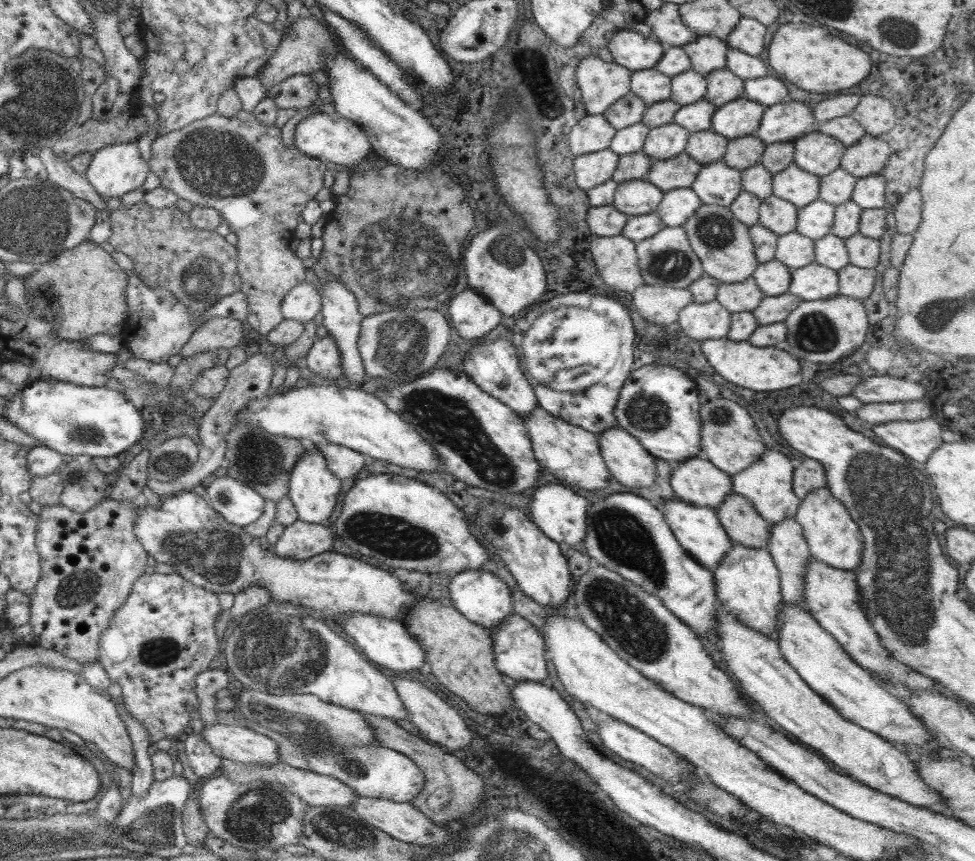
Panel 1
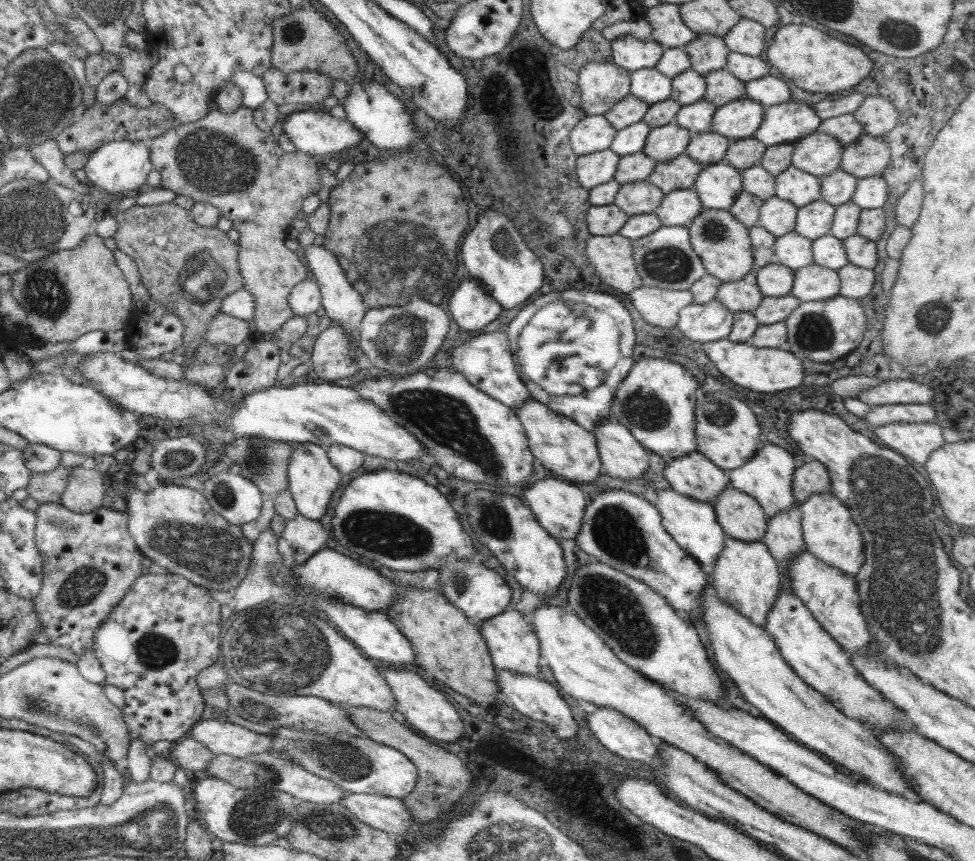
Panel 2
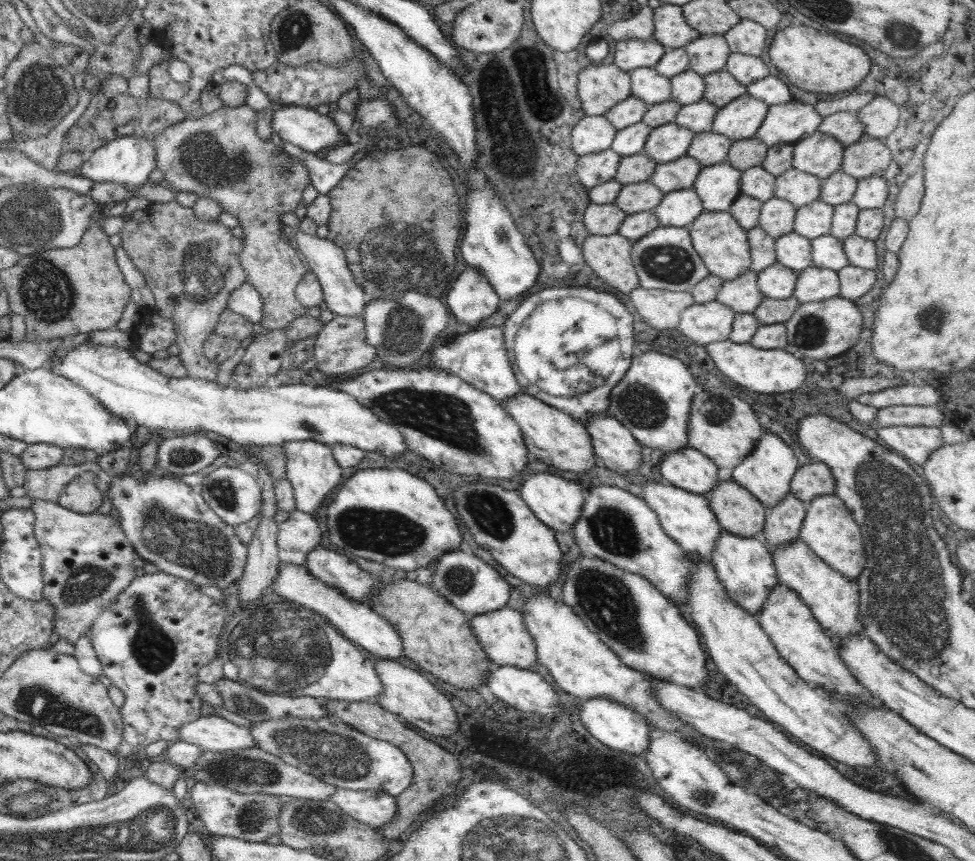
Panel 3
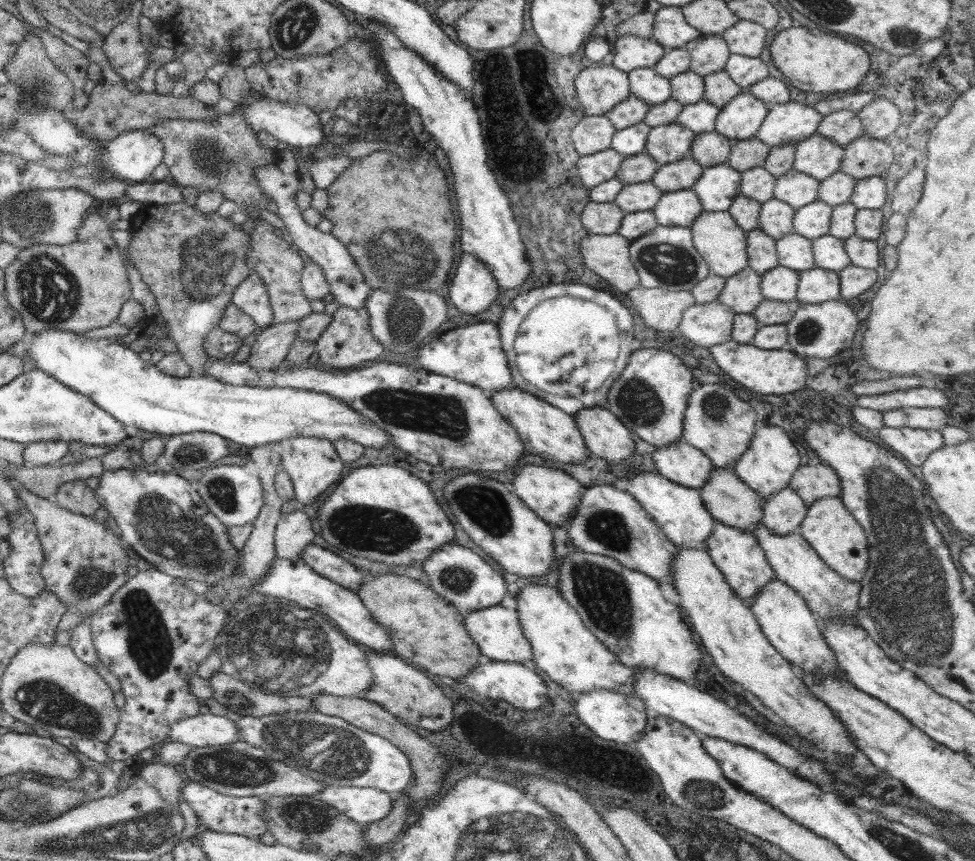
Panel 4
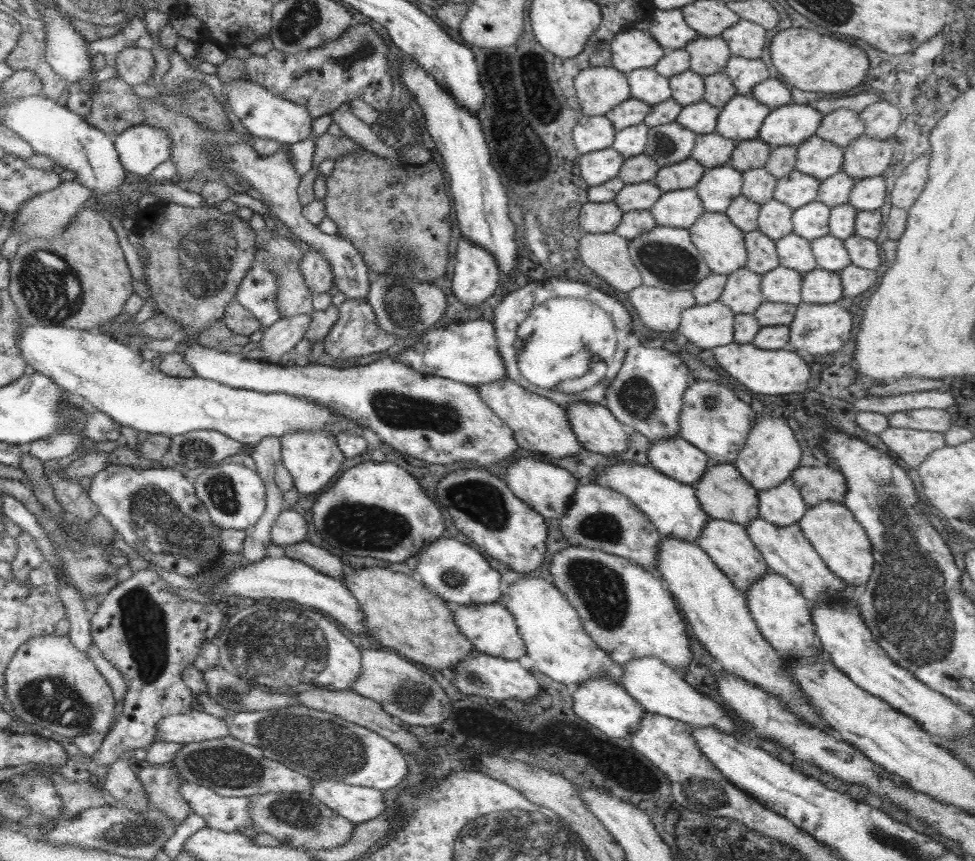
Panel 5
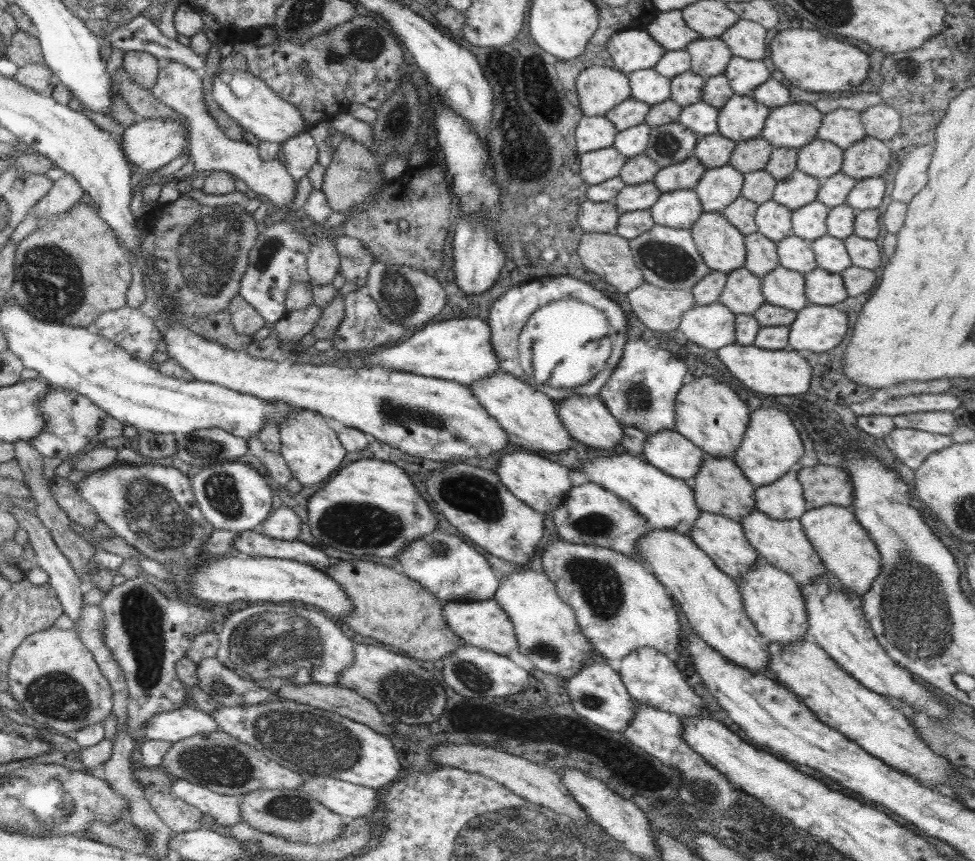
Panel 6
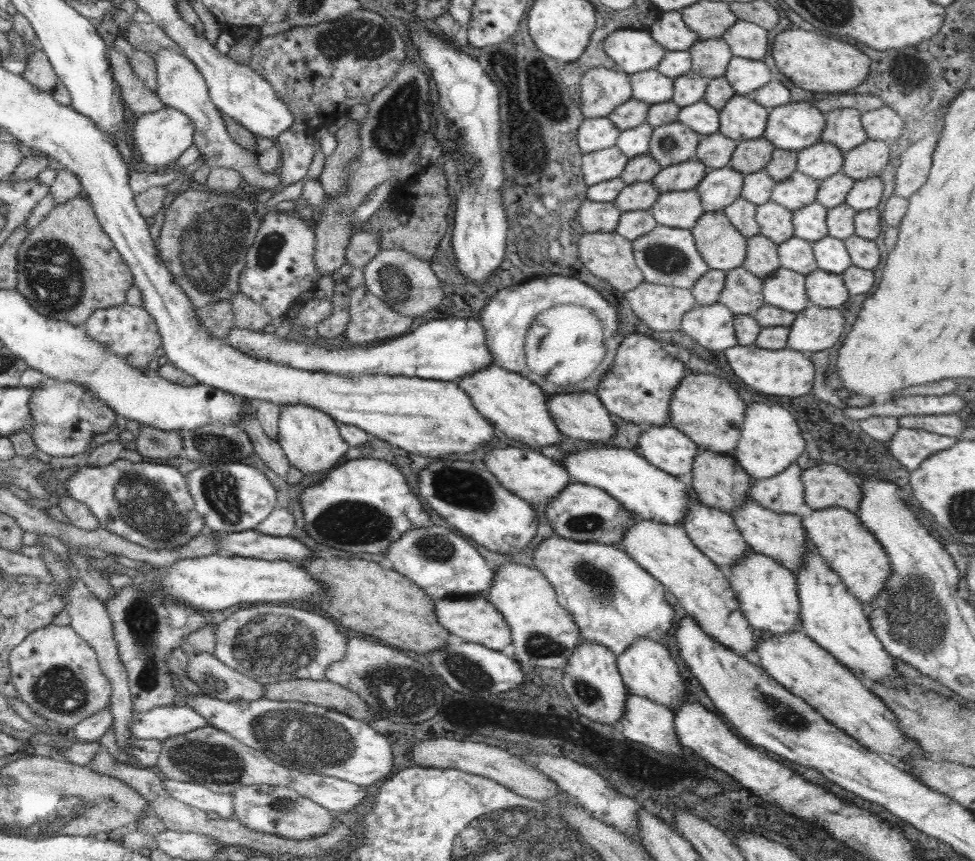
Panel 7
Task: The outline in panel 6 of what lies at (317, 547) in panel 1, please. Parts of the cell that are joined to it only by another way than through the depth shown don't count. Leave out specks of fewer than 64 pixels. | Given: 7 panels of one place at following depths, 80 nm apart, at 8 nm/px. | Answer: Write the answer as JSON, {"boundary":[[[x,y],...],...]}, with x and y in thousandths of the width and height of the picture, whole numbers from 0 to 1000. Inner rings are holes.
{"boundary":[[[286,588],[281,595],[277,595],[269,611],[273,623],[304,628],[309,617],[309,604],[299,591]]]}

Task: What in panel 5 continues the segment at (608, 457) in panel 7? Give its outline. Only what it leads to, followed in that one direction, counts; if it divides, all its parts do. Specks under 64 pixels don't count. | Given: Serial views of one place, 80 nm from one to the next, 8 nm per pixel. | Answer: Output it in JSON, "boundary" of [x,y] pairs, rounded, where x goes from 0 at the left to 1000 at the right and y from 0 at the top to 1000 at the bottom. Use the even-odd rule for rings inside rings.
{"boundary":[[[636,537],[622,544],[619,555],[613,555],[619,564],[637,571],[658,593],[679,623],[689,623],[697,627],[713,627],[720,620],[727,599],[720,592],[713,575],[713,567],[681,553],[667,539]]]}

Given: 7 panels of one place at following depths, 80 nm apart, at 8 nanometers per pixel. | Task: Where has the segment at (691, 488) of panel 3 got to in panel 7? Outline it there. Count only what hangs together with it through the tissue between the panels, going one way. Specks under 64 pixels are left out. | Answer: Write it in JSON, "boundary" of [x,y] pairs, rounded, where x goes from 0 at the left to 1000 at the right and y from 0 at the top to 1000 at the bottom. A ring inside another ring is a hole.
{"boundary":[[[667,495],[654,510],[655,526],[667,539],[689,553],[711,548],[711,537],[718,519],[690,495]]]}

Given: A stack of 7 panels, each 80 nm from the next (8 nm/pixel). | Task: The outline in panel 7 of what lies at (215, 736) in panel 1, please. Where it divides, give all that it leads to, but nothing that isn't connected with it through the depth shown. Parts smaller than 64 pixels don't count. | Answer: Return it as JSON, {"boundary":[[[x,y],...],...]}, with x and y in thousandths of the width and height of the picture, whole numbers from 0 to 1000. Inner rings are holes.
{"boundary":[[[193,820],[162,821],[150,827],[137,827],[132,844],[142,858],[168,859],[191,852],[214,839]]]}

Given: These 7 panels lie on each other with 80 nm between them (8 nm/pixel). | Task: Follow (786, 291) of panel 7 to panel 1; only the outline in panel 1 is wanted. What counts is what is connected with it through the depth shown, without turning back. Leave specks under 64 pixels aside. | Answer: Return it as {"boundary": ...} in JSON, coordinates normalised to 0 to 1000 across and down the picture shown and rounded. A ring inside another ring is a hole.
{"boundary":[[[794,300],[791,303],[778,305],[771,322],[784,344],[800,344],[810,334],[811,312]]]}

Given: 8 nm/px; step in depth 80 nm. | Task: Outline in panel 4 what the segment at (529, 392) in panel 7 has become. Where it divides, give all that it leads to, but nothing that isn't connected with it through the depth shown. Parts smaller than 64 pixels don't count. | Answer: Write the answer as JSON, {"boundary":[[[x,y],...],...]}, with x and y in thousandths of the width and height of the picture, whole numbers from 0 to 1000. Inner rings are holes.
{"boundary":[[[529,448],[512,453],[503,462],[511,479],[525,492],[539,525],[566,530],[568,537],[576,537],[576,542],[579,544],[586,539],[604,538],[605,527],[597,503],[593,502],[593,497],[591,497],[588,483]]]}

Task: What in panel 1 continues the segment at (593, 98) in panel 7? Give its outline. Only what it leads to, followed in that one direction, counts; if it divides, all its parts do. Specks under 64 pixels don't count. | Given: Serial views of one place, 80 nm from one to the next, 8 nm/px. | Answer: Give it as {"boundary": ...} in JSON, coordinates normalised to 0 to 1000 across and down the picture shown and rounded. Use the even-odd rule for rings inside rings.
{"boundary":[[[613,64],[599,65],[590,81],[590,91],[602,132],[617,134],[632,116],[646,108],[647,86],[645,79],[630,71],[621,72]]]}

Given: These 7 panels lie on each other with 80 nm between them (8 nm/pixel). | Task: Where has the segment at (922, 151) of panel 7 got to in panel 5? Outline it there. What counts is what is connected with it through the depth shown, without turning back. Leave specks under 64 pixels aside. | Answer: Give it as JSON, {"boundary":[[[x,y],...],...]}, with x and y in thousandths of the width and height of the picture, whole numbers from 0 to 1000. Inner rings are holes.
{"boundary":[[[954,179],[939,182],[939,187],[929,193],[925,203],[919,208],[917,218],[913,224],[913,232],[915,232],[917,240],[925,242],[931,246],[937,238],[939,230],[944,228],[944,223],[950,214],[950,209],[952,209],[952,202],[950,202],[952,186],[954,186]]]}

